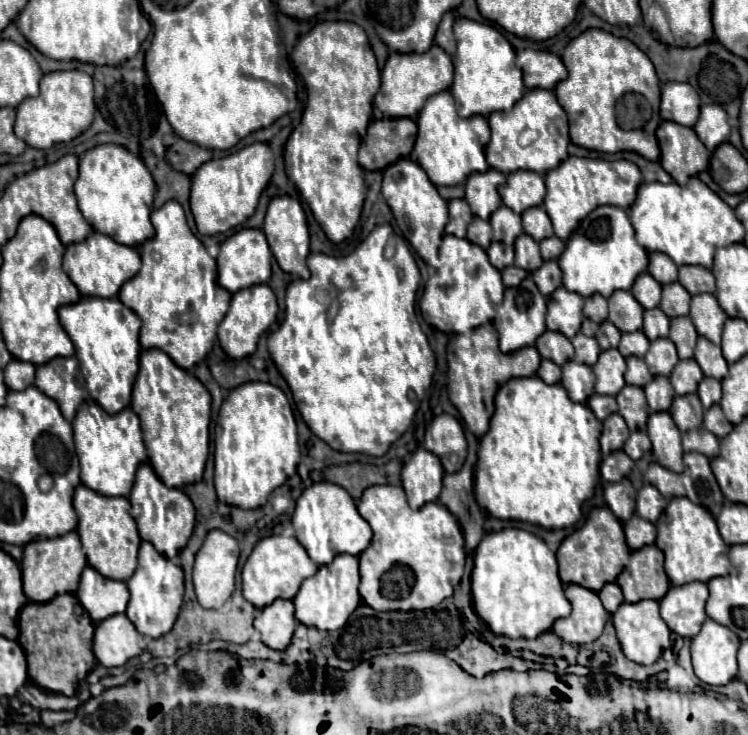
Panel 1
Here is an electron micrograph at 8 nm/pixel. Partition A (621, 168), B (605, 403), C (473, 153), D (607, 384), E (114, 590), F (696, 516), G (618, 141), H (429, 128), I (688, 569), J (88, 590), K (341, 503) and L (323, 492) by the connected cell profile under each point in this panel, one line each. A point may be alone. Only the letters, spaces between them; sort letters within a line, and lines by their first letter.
A
B
C H
D
E J
F I
G
K L

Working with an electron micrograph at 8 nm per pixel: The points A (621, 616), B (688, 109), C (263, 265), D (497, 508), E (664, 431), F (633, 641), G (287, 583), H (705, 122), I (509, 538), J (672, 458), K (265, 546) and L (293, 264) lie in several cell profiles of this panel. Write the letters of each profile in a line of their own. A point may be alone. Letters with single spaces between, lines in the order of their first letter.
A F
B
C
D
E J
G K
H
I
L

